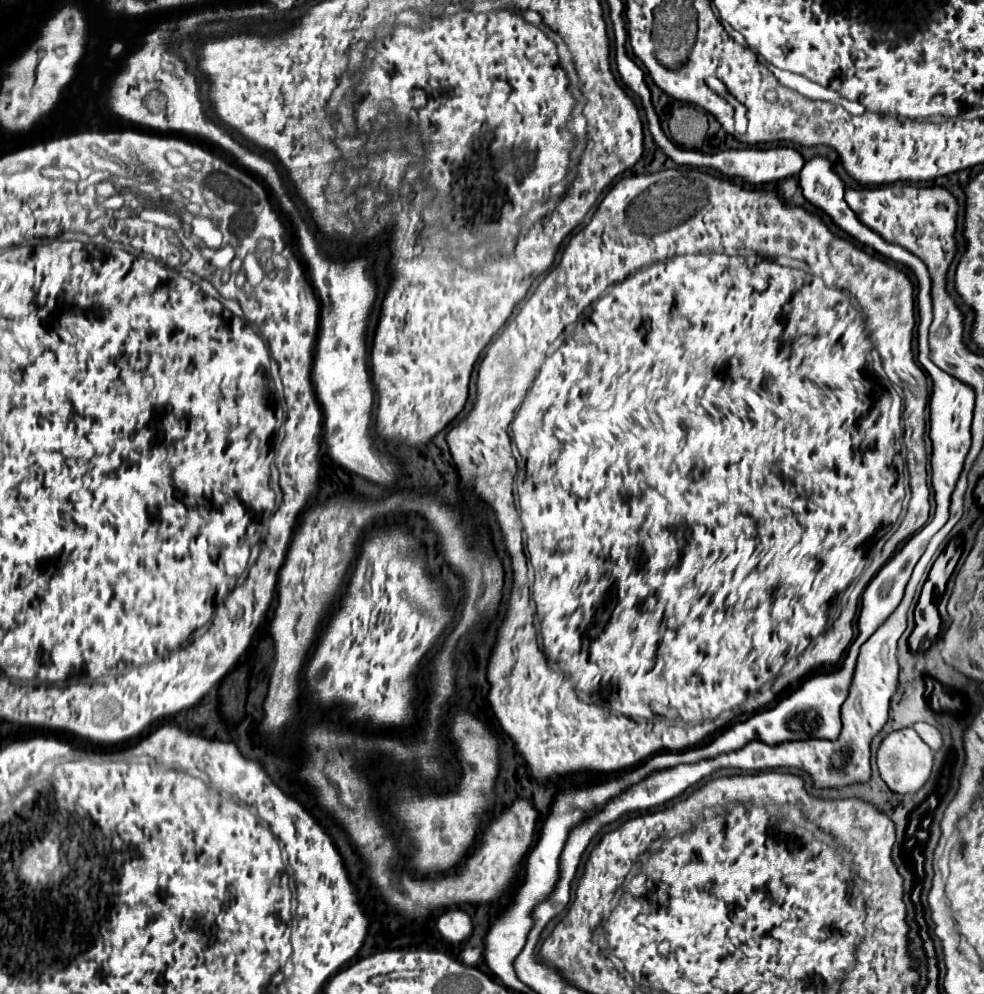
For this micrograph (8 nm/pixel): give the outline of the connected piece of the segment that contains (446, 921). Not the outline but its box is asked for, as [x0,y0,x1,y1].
[436,909,472,943]

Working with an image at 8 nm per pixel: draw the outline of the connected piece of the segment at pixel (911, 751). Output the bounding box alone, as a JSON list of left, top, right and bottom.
[876,729,932,793]

